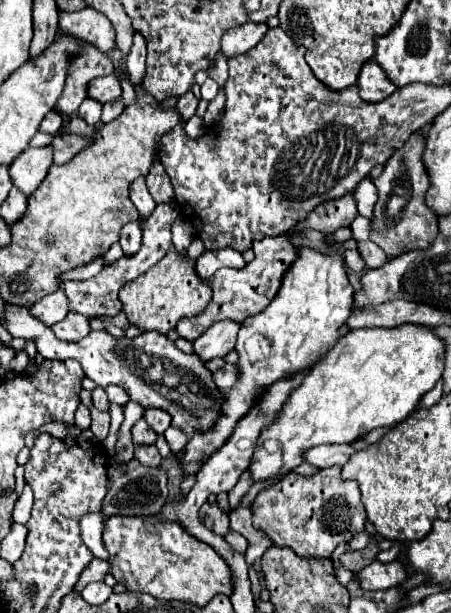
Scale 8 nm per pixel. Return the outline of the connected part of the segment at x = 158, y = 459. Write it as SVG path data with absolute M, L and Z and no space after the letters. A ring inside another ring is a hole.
M134 444L134 456L144 464L144 466L160 466L162 464L162 456L158 452L156 446L136 446Z

